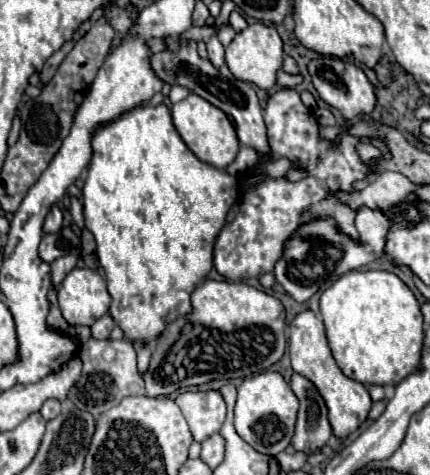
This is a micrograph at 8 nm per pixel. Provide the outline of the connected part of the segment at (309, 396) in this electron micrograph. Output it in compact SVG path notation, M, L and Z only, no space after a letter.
M296 372L292 374L290 388L300 402L292 446L302 452L314 452L322 448L332 436L332 426L328 422L328 408L316 386L302 374Z

